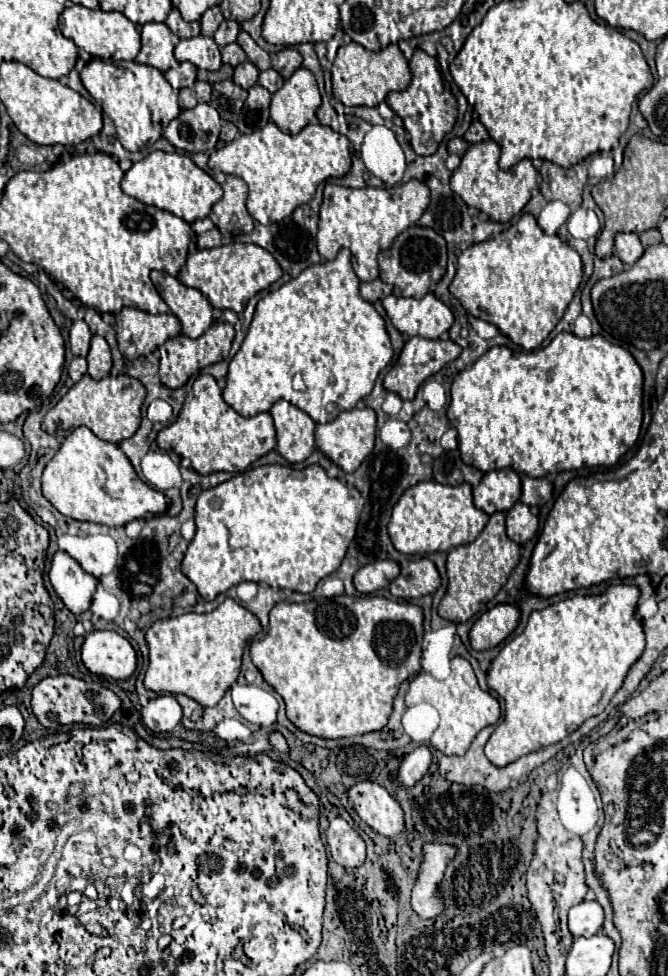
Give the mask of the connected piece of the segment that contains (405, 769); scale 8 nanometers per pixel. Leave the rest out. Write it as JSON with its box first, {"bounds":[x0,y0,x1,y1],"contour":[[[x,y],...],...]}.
{"bounds":[394,746,432,788],"contour":[[[418,746],[416,750],[412,750],[402,758],[396,774],[398,778],[394,778],[394,782],[404,788],[412,788],[412,784],[418,784],[424,778],[424,774],[430,768],[430,762],[432,762],[432,754],[428,746]]]}

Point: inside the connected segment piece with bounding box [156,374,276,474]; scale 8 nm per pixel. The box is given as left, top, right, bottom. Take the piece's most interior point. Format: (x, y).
(214, 437)

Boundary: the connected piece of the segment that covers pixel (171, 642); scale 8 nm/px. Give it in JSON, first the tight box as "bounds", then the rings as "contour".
{"bounds":[144,598,260,706],"contour":[[[226,598],[216,610],[206,614],[188,612],[176,618],[156,620],[146,632],[150,666],[144,686],[152,692],[186,694],[200,706],[216,706],[240,674],[242,646],[260,632],[260,620],[232,598]]]}

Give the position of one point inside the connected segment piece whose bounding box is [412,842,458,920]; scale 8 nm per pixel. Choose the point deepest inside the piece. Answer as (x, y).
(427, 901)

